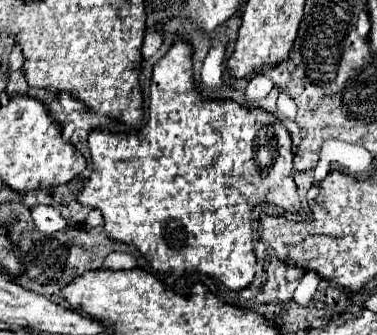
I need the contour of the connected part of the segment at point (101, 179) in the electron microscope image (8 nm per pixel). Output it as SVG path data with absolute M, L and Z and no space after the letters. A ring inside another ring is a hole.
M176 37L174 45L168 49L168 53L154 65L152 83L150 83L150 119L138 133L124 135L124 133L108 133L108 131L94 129L88 135L88 145L90 145L94 169L92 169L88 183L80 191L78 201L82 205L90 205L94 209L100 209L104 215L104 229L106 229L108 237L114 237L116 241L134 245L150 261L152 269L158 271L160 275L164 275L166 283L178 283L184 273L200 271L206 275L216 275L228 289L240 291L246 285L250 285L250 281L254 279L256 257L254 257L254 247L252 247L252 225L250 225L252 209L260 203L274 203L286 211L294 211L294 205L296 205L296 211L300 209L300 197L296 193L294 179L292 179L292 151L290 151L292 139L290 139L290 131L282 125L282 121L264 109L240 105L236 101L216 101L216 99L204 97L196 89L194 71L192 71L192 55L194 55L194 47L190 43L186 43L182 37Z

